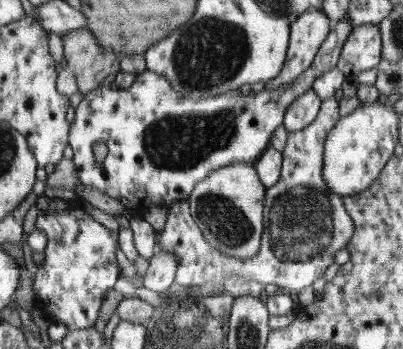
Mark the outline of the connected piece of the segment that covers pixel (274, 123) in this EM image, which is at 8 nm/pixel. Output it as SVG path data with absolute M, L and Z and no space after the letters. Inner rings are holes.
M350 19L337 20L309 70L290 84L281 84L271 90L265 88L255 94L250 92L247 96L238 90L233 90L215 97L191 100L179 95L166 77L147 69L136 75L128 89L99 86L83 94L83 99L75 109L70 131L70 145L73 148L72 163L75 165L77 177L83 186L109 194L123 202L130 214L143 217L145 211L152 207L161 207L161 205L170 207L187 200L193 195L193 190L199 181L206 180L206 177L216 169L236 162L253 165L270 147L270 137L274 135L279 125L284 123L286 112L289 111L293 101L311 90L313 82L319 76L336 67L343 44L352 29ZM99 143L104 143L109 148L102 165L96 163L93 154L93 145Z

